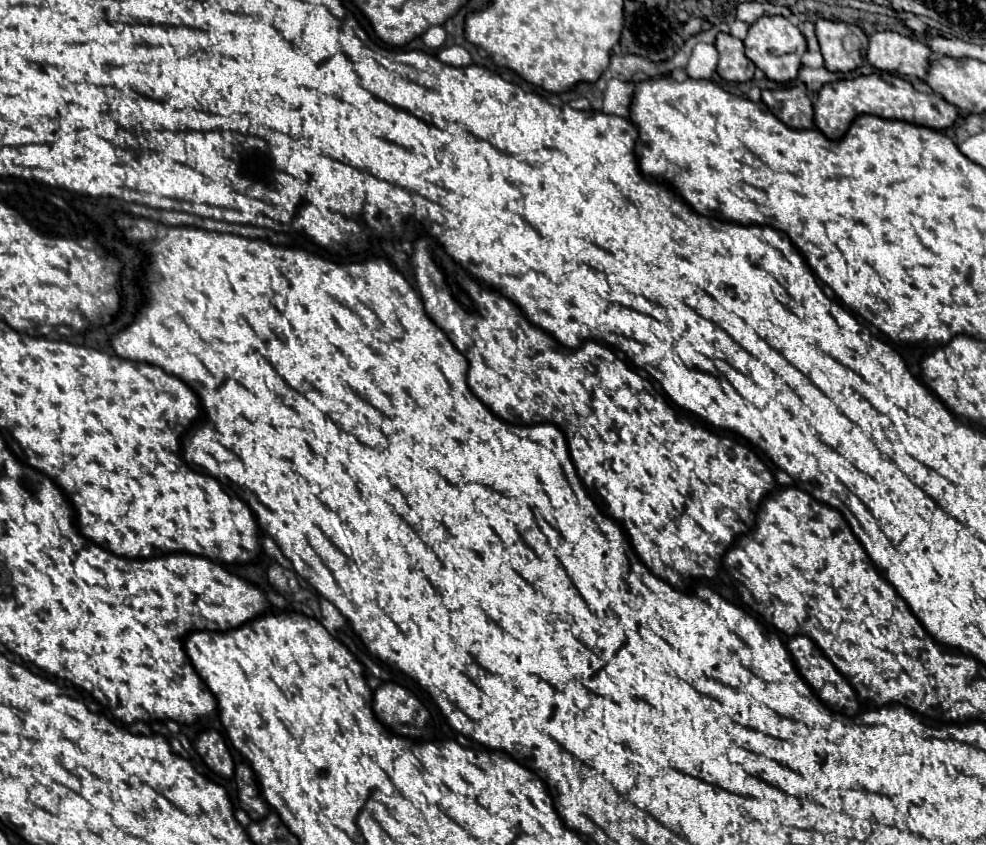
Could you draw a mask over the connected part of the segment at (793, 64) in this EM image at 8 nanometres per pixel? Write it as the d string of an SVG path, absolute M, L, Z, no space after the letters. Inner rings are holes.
M764 15L750 25L748 35L744 39L744 47L746 47L746 57L752 59L754 65L760 67L768 79L778 81L778 83L788 83L798 77L798 69L802 65L802 55L806 51L806 41L804 41L804 35L800 33L800 29L796 25L792 25L786 17Z

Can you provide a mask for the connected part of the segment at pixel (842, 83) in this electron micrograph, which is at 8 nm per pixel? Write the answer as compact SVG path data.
M872 73L860 75L856 79L840 79L834 83L826 83L818 91L818 99L814 103L814 123L828 139L840 139L848 131L852 119L862 113L884 115L884 119L906 121L934 131L944 131L952 127L958 117L956 107L946 103L940 95L920 93L906 79L892 73Z

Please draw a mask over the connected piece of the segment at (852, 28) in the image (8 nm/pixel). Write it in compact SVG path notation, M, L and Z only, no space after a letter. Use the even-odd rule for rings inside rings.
M818 19L816 39L824 55L824 67L828 71L852 71L864 63L864 51L868 37L858 25Z

